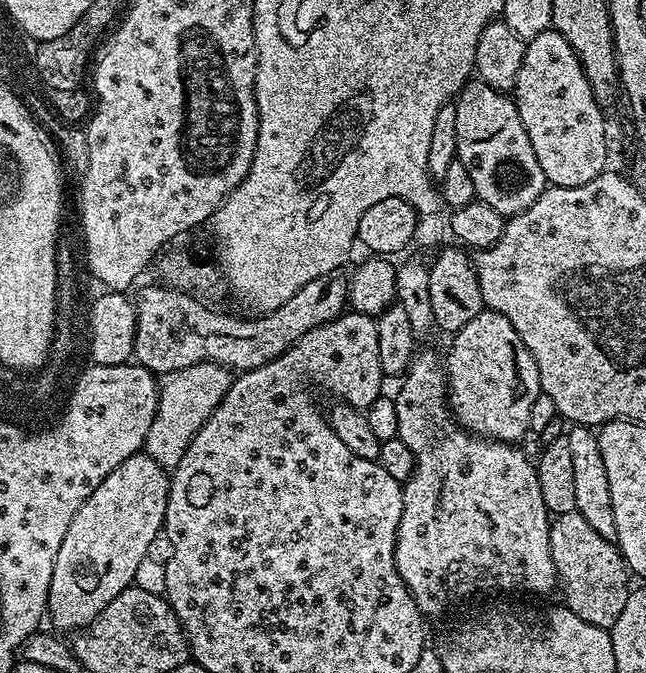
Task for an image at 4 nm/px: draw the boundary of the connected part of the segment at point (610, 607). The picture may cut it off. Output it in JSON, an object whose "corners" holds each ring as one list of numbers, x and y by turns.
{"corners":[[576,511,555,517,548,525,548,533,550,534,550,554,554,558,556,567,556,578,559,587,561,589,564,587,563,603,574,614,578,614,582,622,590,622,590,626,612,629,614,622,618,622,618,614,622,614,623,608,626,607,626,598,630,591,628,564,624,561,620,549,613,541,602,538,602,534,598,534,598,530,593,530,590,522,586,522,586,518,582,518,582,514]]}

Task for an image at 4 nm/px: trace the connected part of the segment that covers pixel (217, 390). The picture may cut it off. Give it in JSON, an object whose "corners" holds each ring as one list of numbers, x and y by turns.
{"corners":[[204,364,186,366,186,370,167,373,158,388,160,404,156,407,156,417,144,440,143,451,165,470,176,468,182,454,186,454,186,446,190,446,194,434,198,434,210,414,214,414,233,379,233,373,223,366,216,372,204,372]]}

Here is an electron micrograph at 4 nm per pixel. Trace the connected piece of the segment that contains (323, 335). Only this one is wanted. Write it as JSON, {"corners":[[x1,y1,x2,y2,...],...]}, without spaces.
{"corners":[[345,311,336,320,326,322,310,330,293,344,286,353,287,359,296,363,296,372,329,388,343,403,352,407,368,410,368,407,380,396,380,387,386,383,386,377,379,362,378,326,376,320,364,313]]}

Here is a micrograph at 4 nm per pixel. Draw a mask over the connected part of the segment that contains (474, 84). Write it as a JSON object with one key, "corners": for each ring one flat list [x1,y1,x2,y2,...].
{"corners":[[469,79,460,89,454,100,458,118,458,150,456,155,466,166,470,179,474,181,474,190,483,204,494,206,498,214,511,218,524,212,544,192,546,181,542,166,538,166,538,157,534,155,534,146,530,146,530,134,522,126,522,118,516,109,515,99,489,86,485,80]]}

